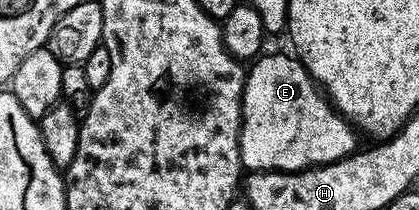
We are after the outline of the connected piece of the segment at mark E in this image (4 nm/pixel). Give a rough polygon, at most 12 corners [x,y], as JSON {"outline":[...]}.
{"outline":[[298,57],[243,79],[242,169],[356,153],[355,127]]}

